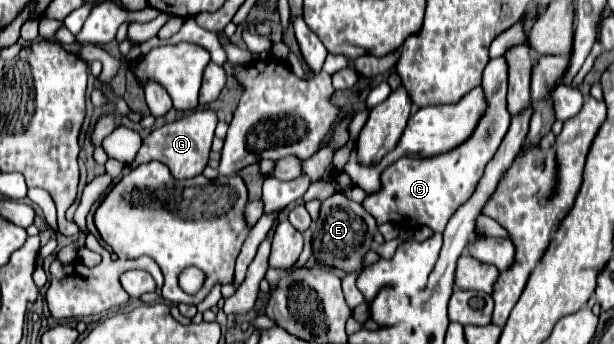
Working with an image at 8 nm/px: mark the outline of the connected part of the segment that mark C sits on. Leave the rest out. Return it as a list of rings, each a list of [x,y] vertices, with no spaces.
[[[503,58],[491,60],[487,64],[487,68],[483,70],[481,86],[485,90],[489,108],[487,108],[485,116],[479,120],[477,130],[465,144],[461,144],[459,148],[455,148],[447,154],[433,156],[433,158],[403,156],[381,174],[383,188],[377,194],[371,194],[369,198],[365,198],[365,202],[363,202],[363,206],[375,216],[377,224],[393,222],[393,224],[399,224],[399,228],[405,228],[405,226],[411,228],[415,222],[419,226],[425,224],[435,232],[443,232],[443,228],[447,226],[453,212],[471,198],[479,178],[483,176],[485,164],[493,158],[503,136],[509,130],[511,116],[505,106],[507,60],[503,60]]]

